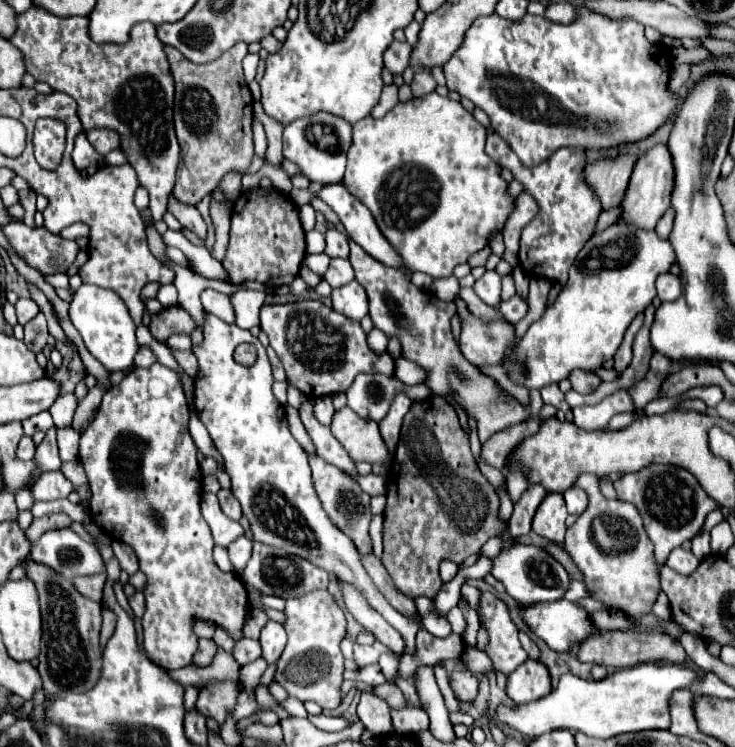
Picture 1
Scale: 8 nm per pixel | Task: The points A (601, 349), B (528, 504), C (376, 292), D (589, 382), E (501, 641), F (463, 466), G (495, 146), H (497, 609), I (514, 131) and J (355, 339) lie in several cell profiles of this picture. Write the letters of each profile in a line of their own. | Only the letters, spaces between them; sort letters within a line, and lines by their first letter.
A
B
C
D
E H
F
G
I
J

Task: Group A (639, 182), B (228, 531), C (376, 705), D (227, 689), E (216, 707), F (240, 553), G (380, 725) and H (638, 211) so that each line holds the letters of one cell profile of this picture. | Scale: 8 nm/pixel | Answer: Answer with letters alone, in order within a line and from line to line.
A H
B
C G
D E
F

